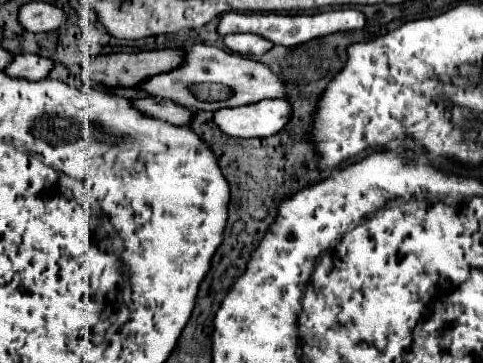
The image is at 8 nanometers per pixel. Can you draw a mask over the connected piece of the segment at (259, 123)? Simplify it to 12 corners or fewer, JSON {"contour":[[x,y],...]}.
{"contour":[[286,100],[214,112],[228,136],[266,138],[290,120]]}

